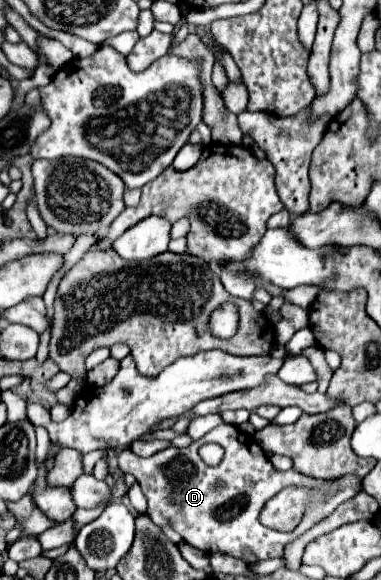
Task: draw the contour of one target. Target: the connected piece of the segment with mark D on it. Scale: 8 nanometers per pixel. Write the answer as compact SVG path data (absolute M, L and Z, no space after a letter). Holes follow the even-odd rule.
M220 424L216 430L210 430L202 440L192 442L188 448L164 448L150 458L136 456L130 448L122 450L118 456L118 466L122 472L134 474L142 492L148 500L148 514L154 524L170 526L178 532L188 544L204 552L222 552L234 558L240 558L244 548L250 548L258 560L280 558L284 548L294 542L302 532L310 530L317 522L330 515L340 504L353 498L360 492L360 478L347 474L336 480L318 480L298 470L290 468L286 472L276 470L266 458L264 450L252 438L242 436L238 426ZM204 442L218 442L224 448L224 458L220 466L208 466L198 456L198 448ZM286 486L298 486L316 489L312 500L307 504L304 522L292 532L278 532L262 526L258 514L262 506ZM319 490L319 491L317 491Z

